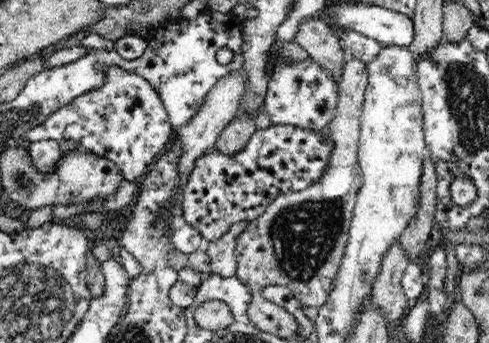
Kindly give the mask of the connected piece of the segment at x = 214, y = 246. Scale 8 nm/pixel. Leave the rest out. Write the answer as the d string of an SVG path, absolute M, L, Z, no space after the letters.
M248 221L238 222L222 238L204 243L203 248L210 257L210 273L216 273L224 278L235 276L237 268L236 239L246 226L248 226Z

